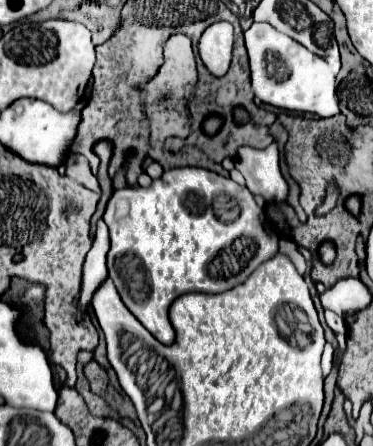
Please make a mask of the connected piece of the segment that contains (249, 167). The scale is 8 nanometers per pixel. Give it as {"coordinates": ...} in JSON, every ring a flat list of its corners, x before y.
{"coordinates":[[275,142,263,150,241,146,235,168,245,176,247,188,253,194,261,194,267,202,285,202,287,182,279,170,279,150]]}

